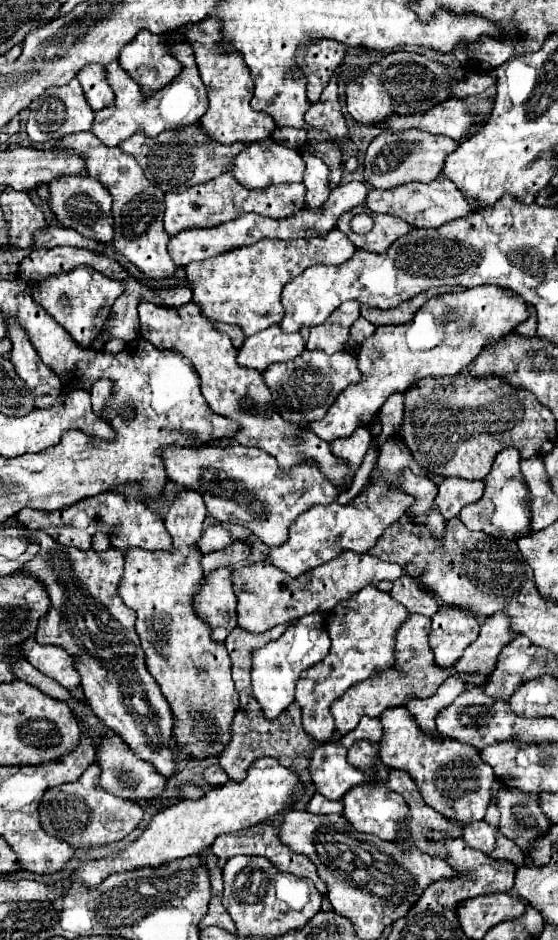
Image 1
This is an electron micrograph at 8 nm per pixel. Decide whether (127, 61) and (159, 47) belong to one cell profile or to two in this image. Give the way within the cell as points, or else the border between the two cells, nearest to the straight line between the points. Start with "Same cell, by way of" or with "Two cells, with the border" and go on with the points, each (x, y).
Same cell, by way of (156, 59)

